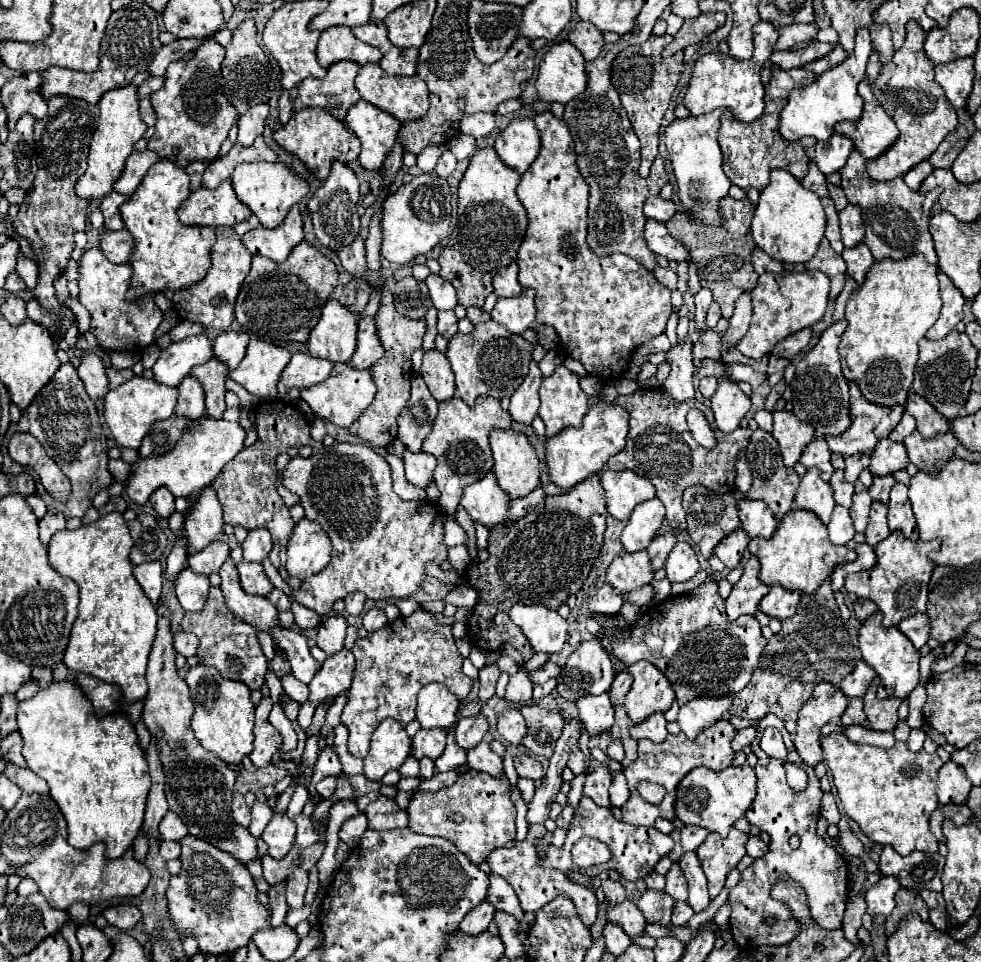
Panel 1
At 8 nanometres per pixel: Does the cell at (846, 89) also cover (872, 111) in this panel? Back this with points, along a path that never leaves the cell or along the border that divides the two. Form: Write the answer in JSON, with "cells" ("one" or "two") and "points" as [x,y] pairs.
{"cells":"two","points":[[834,133],[837,123],[841,121],[857,122],[862,117],[864,101],[859,95],[858,86],[865,78]]}

